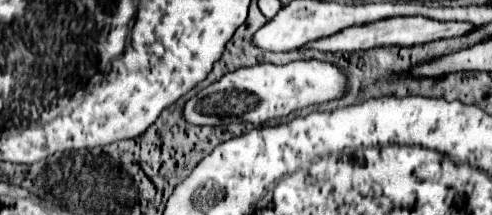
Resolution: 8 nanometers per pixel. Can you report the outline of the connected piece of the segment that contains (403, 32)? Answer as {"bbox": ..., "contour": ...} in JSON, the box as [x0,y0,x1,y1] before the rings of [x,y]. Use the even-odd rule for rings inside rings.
{"bbox":[303,16,473,52],"contour":[[[409,16],[409,18],[385,18],[385,20],[377,20],[377,22],[369,22],[369,24],[359,24],[359,26],[349,26],[343,28],[331,36],[319,38],[315,42],[305,44],[303,48],[307,50],[321,50],[321,52],[359,52],[359,50],[369,50],[375,46],[389,46],[389,44],[397,44],[397,46],[415,46],[415,44],[423,44],[423,42],[431,42],[431,40],[439,40],[439,38],[449,38],[449,36],[459,36],[473,30],[473,24],[465,24],[465,22],[437,22],[425,16]]]}

